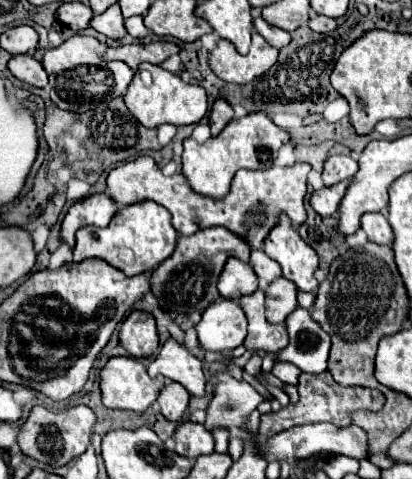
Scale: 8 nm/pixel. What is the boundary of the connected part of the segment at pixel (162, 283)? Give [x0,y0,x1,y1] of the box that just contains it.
[150,227,250,315]

